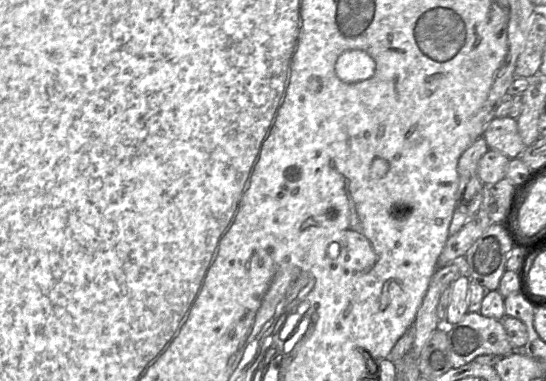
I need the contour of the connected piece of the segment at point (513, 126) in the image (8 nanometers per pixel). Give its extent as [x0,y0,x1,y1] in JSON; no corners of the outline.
[483,118,525,158]

